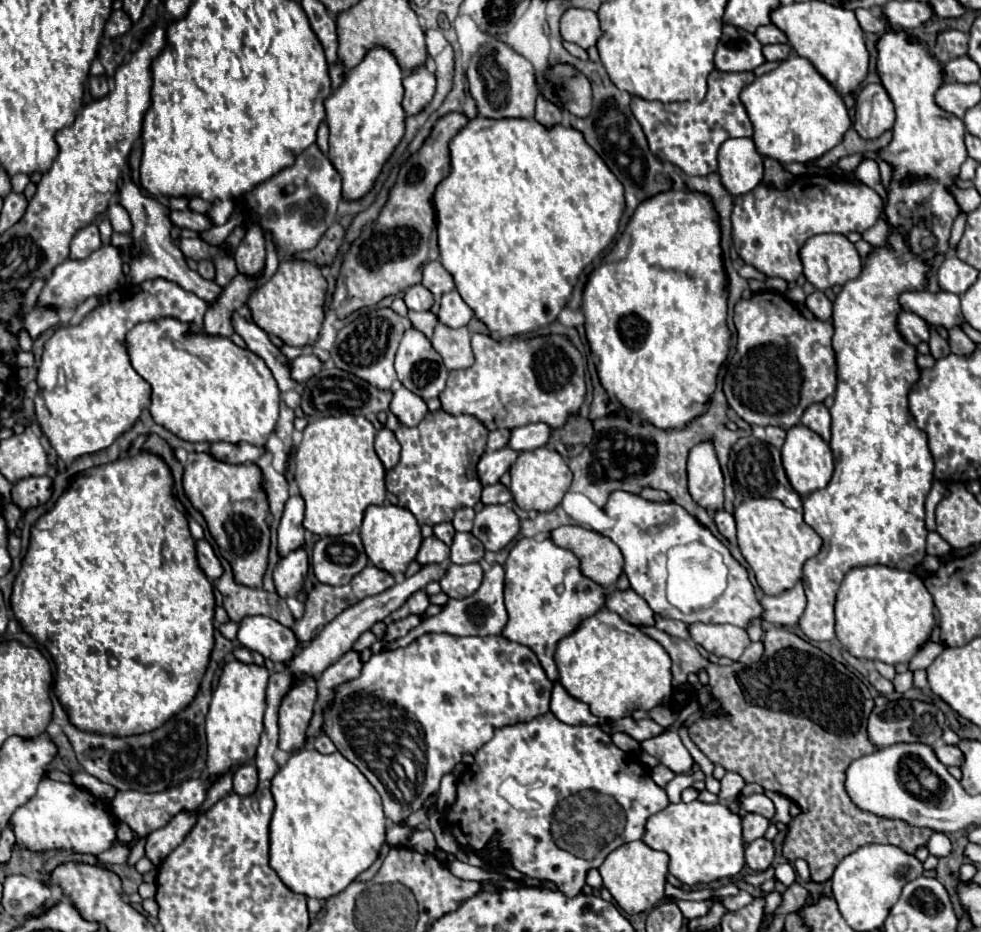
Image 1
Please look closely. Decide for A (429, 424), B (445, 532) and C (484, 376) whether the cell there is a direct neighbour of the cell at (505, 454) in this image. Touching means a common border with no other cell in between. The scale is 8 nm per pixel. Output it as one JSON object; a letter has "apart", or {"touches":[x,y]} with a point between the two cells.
{"A":{"touches":[476,471]},"B":"apart","C":"apart"}

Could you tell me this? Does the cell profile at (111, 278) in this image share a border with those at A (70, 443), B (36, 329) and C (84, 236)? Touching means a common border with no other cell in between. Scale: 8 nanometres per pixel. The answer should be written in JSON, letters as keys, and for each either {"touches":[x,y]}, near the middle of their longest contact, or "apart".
{"A":{"touches":[112,291]},"B":{"touches":[49,309]},"C":{"touches":[87,256]}}

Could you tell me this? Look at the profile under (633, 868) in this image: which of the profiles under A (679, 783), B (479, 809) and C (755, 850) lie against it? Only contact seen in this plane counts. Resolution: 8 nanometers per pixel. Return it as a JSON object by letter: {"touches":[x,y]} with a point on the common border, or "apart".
{"A":"apart","B":{"touches":[616,848]},"C":"apart"}

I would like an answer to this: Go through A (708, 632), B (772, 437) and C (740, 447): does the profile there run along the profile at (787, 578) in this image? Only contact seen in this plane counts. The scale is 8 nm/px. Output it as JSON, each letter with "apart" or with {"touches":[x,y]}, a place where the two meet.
{"A":"apart","B":"apart","C":{"touches":[777,499]}}

